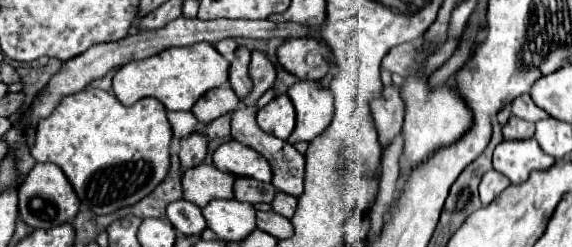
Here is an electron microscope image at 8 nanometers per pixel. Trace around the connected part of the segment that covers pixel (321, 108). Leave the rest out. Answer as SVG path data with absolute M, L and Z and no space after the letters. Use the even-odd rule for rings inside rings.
M297 81L289 87L287 95L297 109L297 125L289 137L289 143L311 141L333 119L333 93L319 81Z

